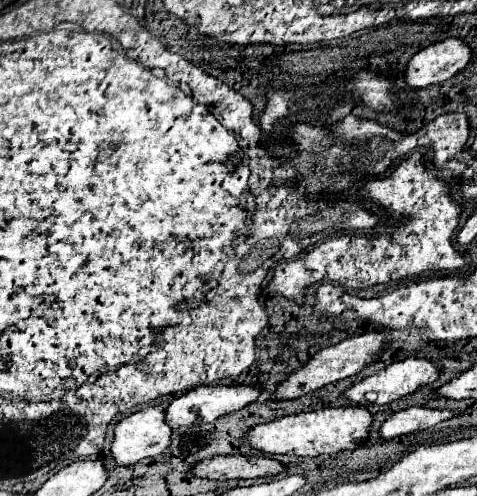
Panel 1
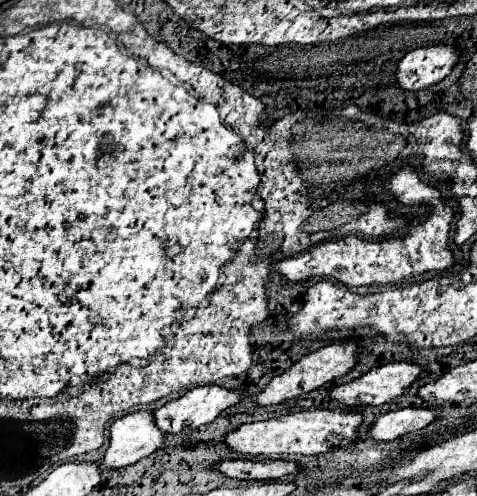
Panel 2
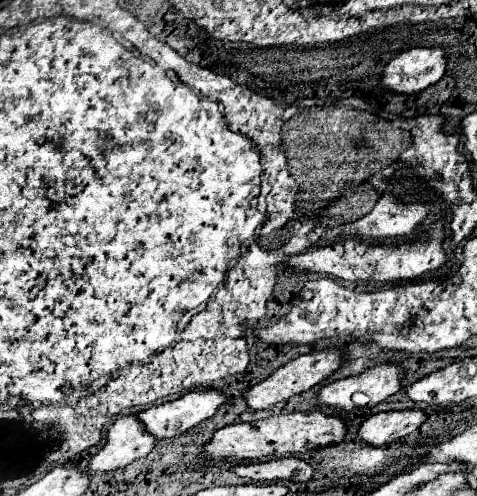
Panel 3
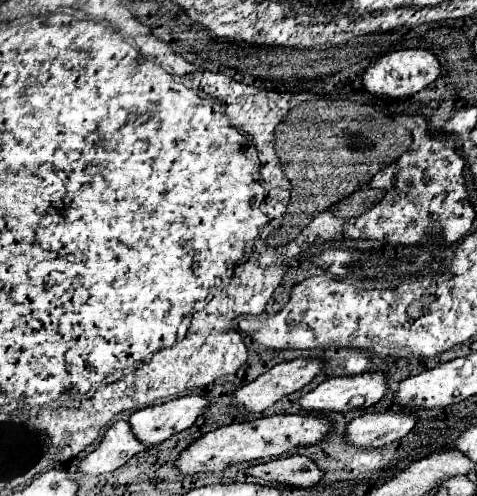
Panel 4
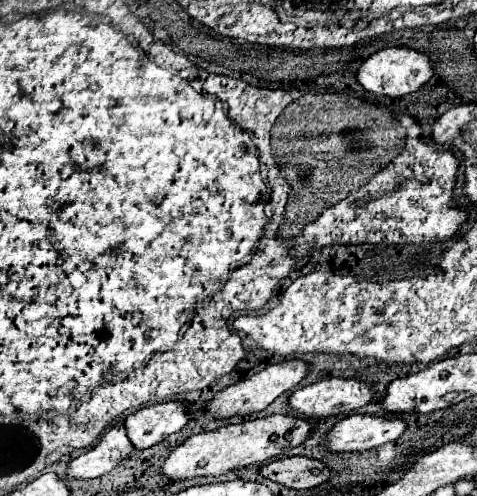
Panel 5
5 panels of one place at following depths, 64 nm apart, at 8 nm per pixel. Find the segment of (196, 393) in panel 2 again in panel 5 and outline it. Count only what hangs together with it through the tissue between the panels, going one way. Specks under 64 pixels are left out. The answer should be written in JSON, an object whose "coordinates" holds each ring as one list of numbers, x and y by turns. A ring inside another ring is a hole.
{"coordinates":[[170,400,140,408,124,420,128,438,140,450,150,448,170,434,182,430,188,424,188,404,182,400]]}

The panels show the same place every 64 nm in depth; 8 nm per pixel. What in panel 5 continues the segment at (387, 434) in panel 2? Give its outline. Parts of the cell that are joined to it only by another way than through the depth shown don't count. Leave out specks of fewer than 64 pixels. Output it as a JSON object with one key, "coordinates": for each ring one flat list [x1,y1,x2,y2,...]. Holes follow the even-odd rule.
{"coordinates":[[352,414,328,432,326,444,332,452,364,452,396,440,406,428,408,424,400,418]]}

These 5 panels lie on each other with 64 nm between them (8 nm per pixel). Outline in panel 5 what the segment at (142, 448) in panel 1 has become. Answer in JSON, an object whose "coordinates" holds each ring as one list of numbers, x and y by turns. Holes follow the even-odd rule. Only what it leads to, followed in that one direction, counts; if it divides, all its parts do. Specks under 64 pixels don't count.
{"coordinates":[[118,422,100,438,100,442,94,448,80,454,68,464,68,476,82,480,98,478,114,470,116,464,124,460,132,450,134,444,128,440,124,424]]}

